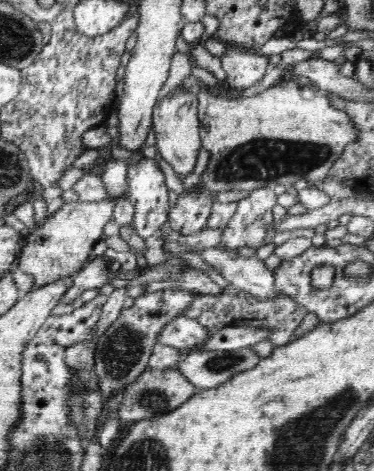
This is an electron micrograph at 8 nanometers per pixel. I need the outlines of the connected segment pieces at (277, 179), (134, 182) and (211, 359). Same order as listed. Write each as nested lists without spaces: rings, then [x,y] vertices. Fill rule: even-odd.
[[[285,78],[277,85],[256,94],[256,96],[242,97],[241,99],[227,99],[226,97],[219,97],[214,92],[198,92],[198,106],[197,117],[200,123],[199,133],[201,136],[202,147],[208,150],[210,153],[210,160],[206,165],[206,170],[201,174],[198,186],[206,189],[207,191],[216,194],[228,193],[229,190],[239,191],[247,190],[251,191],[262,187],[273,187],[273,185],[283,184],[285,186],[292,185],[296,180],[308,180],[312,187],[318,187],[322,184],[322,180],[329,176],[329,172],[334,165],[334,162],[341,158],[346,150],[346,146],[350,146],[352,142],[357,141],[357,125],[354,124],[349,117],[349,114],[338,110],[336,107],[330,104],[328,94],[322,93],[316,85],[309,85],[301,87],[300,84],[294,78]]]
[[[139,158],[132,165],[128,166],[126,174],[126,182],[128,185],[129,200],[135,208],[133,216],[134,229],[138,236],[144,240],[148,236],[158,234],[160,228],[165,225],[169,219],[170,202],[168,201],[168,187],[165,183],[165,174],[162,172],[161,166],[152,160]]]
[[[250,347],[238,350],[204,350],[187,354],[179,362],[179,371],[199,389],[209,389],[222,384],[234,374],[251,369],[261,358]]]

